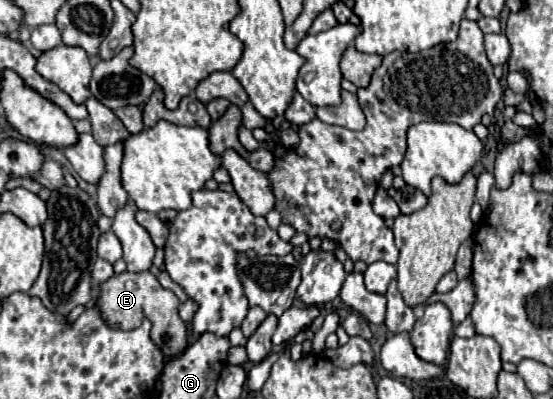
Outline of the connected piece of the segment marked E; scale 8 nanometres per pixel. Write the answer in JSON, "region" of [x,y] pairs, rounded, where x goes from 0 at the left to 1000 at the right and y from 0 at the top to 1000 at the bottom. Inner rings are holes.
{"region":[[[269,677],[251,682],[251,687],[222,682],[212,692],[201,692],[193,707],[183,712],[183,722],[186,727],[183,727],[183,747],[179,747],[175,767],[183,772],[186,797],[193,802],[197,817],[219,822],[219,827],[237,827],[237,822],[248,822],[259,807],[259,797],[269,799],[278,812],[282,832],[278,857],[293,877],[298,912],[306,912],[316,892],[327,892],[338,877],[338,867],[342,867],[338,862],[338,817],[320,787],[327,752],[309,727],[295,722],[288,712],[284,692],[277,692]],[[266,782],[278,784],[278,789],[268,789]]]}

